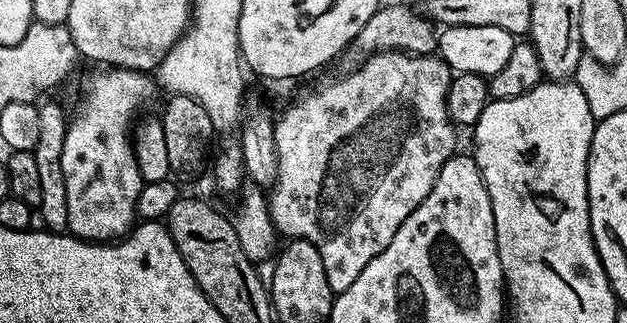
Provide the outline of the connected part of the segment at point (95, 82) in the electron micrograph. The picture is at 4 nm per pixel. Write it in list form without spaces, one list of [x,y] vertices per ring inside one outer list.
[[[126,67],[97,69],[97,72],[86,81],[85,92],[81,95],[81,108],[78,109],[77,116],[69,119],[67,138],[63,140],[63,181],[67,185],[67,231],[76,239],[88,239],[91,243],[120,241],[138,222],[137,202],[143,180],[133,150],[131,132],[138,118],[137,111],[143,110],[156,95],[159,95],[159,87],[152,74],[132,71]]]

